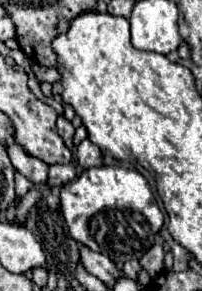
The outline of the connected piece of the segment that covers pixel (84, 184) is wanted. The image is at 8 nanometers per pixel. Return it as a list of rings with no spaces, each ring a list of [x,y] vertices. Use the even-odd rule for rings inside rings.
[[[99,166],[85,170],[79,178],[65,184],[61,188],[61,210],[67,220],[67,228],[71,238],[85,244],[87,248],[95,252],[107,254],[117,266],[121,266],[127,260],[139,260],[155,242],[155,236],[161,232],[163,226],[163,212],[159,210],[157,202],[153,200],[153,192],[147,184],[147,180],[137,172],[121,166]]]

